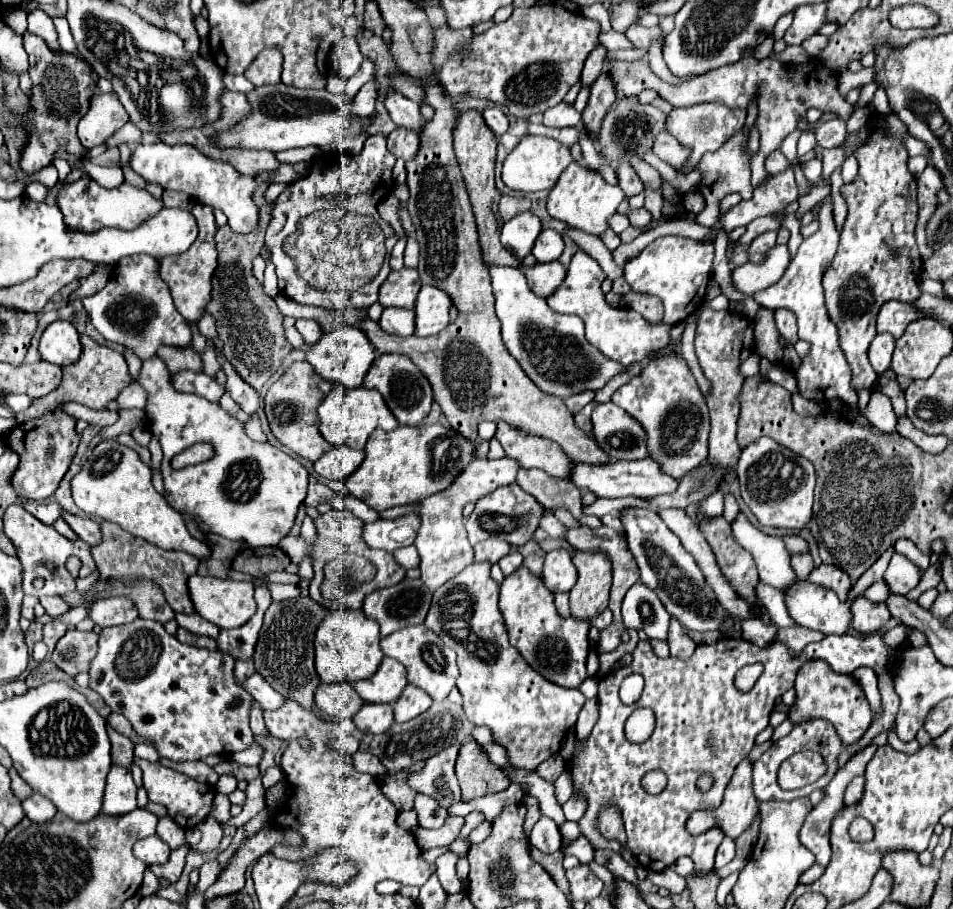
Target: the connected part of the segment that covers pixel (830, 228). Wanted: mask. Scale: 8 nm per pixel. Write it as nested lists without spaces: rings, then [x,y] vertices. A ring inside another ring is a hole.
[[[826,197],[820,203],[818,221],[820,221],[820,229],[812,237],[802,241],[794,261],[788,265],[788,269],[780,277],[780,283],[766,287],[764,291],[756,291],[752,297],[756,299],[756,303],[760,303],[766,309],[774,309],[774,311],[790,309],[798,319],[798,339],[804,339],[812,345],[810,353],[804,357],[800,369],[796,371],[800,395],[818,403],[838,399],[846,403],[848,407],[856,407],[858,397],[852,387],[852,369],[844,353],[840,351],[838,331],[836,331],[836,325],[830,323],[828,319],[828,313],[824,307],[824,291],[822,291],[822,275],[830,267],[838,249],[838,229],[832,215],[832,197]]]

